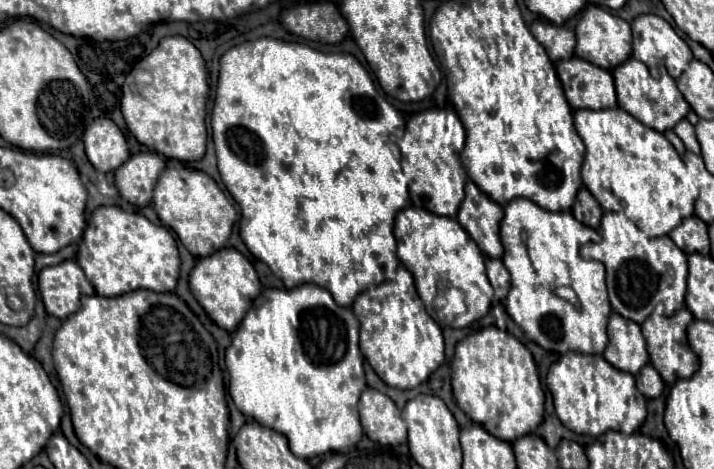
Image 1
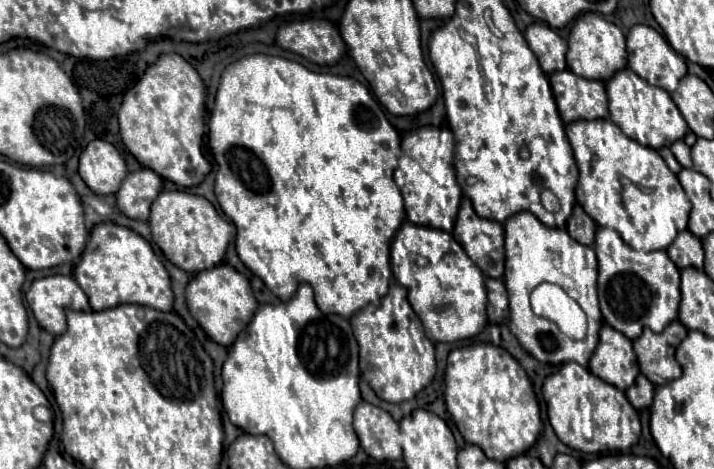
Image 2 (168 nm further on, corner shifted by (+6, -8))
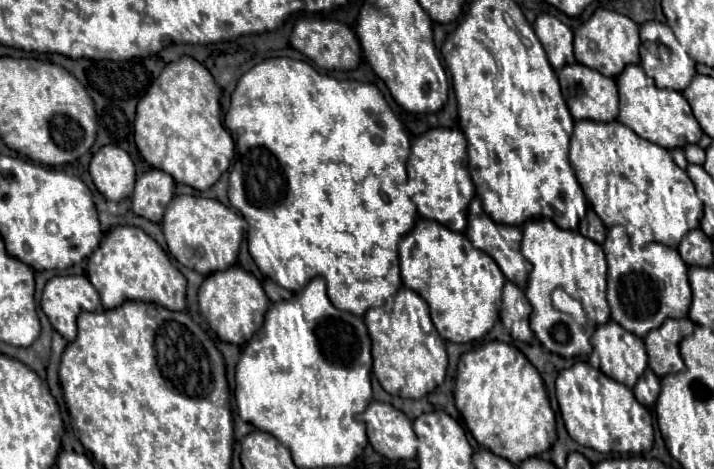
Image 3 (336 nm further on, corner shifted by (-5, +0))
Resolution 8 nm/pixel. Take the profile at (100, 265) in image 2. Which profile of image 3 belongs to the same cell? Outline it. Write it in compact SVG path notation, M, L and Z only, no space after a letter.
M137 226L111 228L87 264L87 278L101 296L103 308L115 308L127 300L147 300L171 310L185 310L185 276L171 264L163 248Z

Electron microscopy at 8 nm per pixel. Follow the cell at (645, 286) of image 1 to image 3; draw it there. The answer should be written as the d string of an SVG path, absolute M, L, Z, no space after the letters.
M611 226L603 242L607 258L607 302L611 318L635 332L639 338L659 328L667 318L683 318L691 306L691 288L687 280L687 264L675 248L665 244L647 244L641 252L633 252L623 226Z

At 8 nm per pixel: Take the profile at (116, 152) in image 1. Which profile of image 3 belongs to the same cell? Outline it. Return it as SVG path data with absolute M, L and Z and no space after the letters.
M107 144L93 154L89 172L97 190L113 202L127 198L135 184L135 164L129 154L115 144Z

